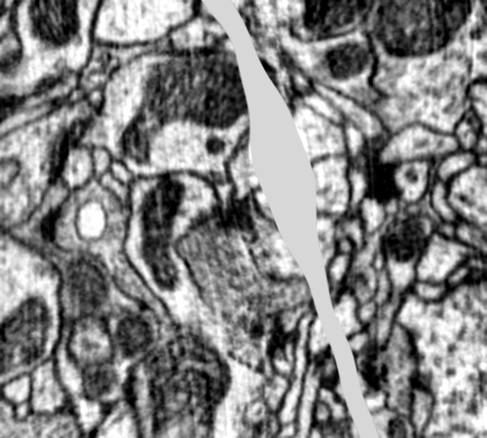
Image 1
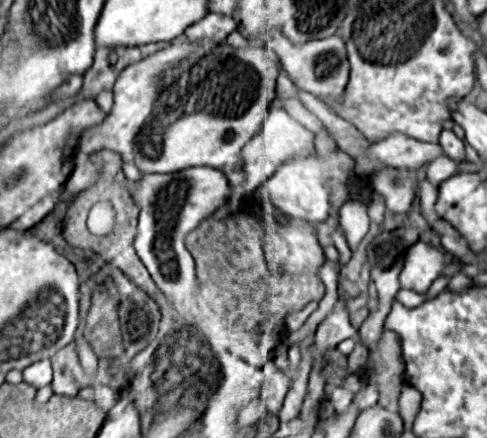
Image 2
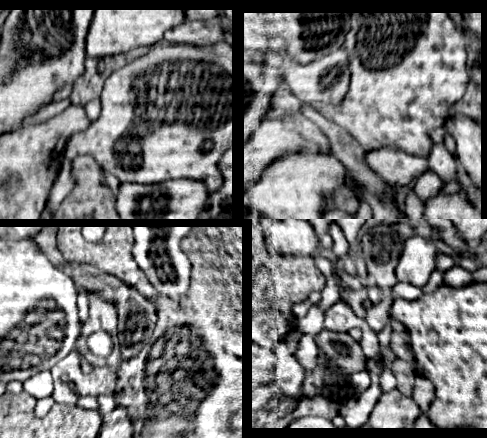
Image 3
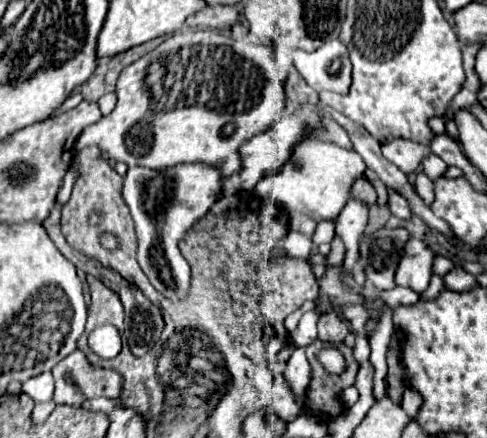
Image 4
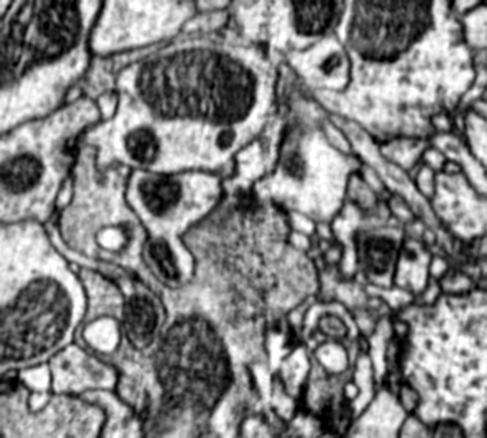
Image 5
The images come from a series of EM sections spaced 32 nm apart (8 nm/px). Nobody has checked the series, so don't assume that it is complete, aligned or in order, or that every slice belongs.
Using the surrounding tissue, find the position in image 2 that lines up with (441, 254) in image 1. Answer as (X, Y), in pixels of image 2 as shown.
(425, 264)

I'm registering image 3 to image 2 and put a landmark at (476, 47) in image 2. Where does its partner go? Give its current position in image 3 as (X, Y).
(469, 41)

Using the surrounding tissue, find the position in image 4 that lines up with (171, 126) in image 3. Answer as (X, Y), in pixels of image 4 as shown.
(191, 108)

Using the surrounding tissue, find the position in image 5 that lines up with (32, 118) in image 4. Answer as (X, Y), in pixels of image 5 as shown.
(31, 112)

